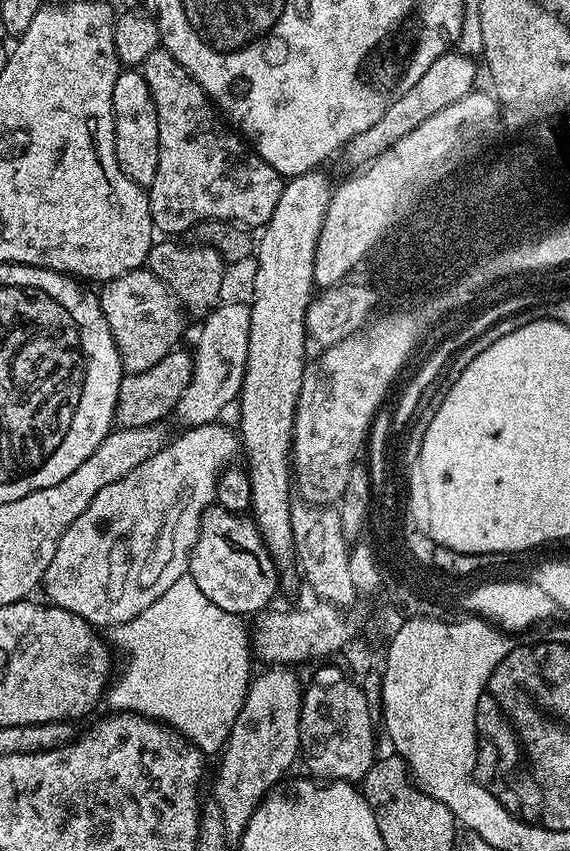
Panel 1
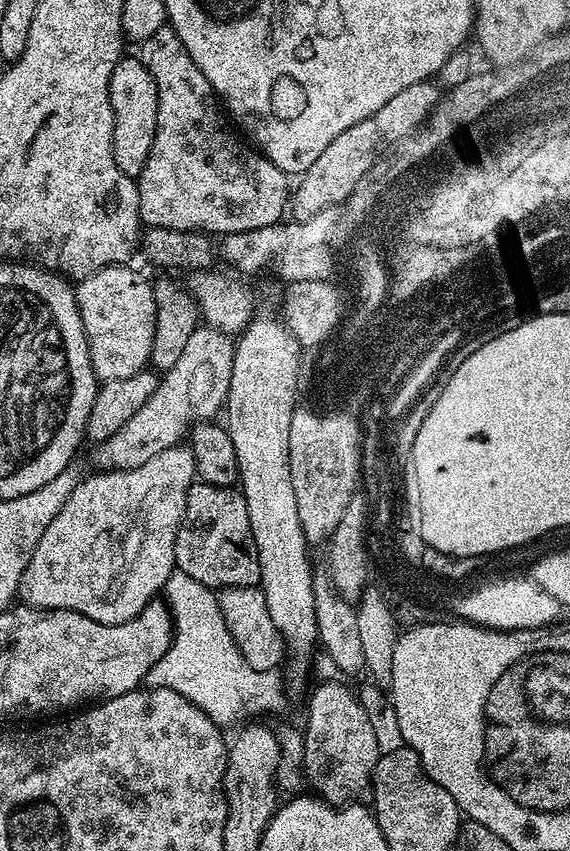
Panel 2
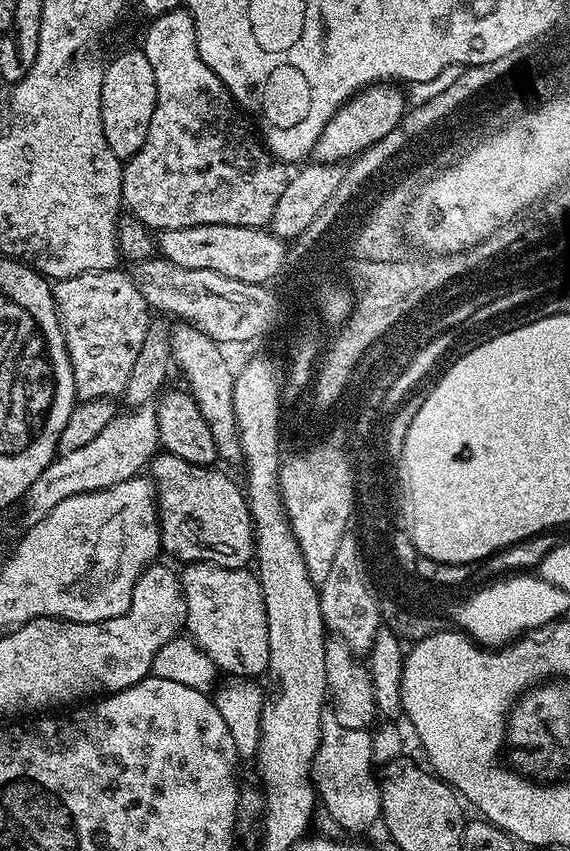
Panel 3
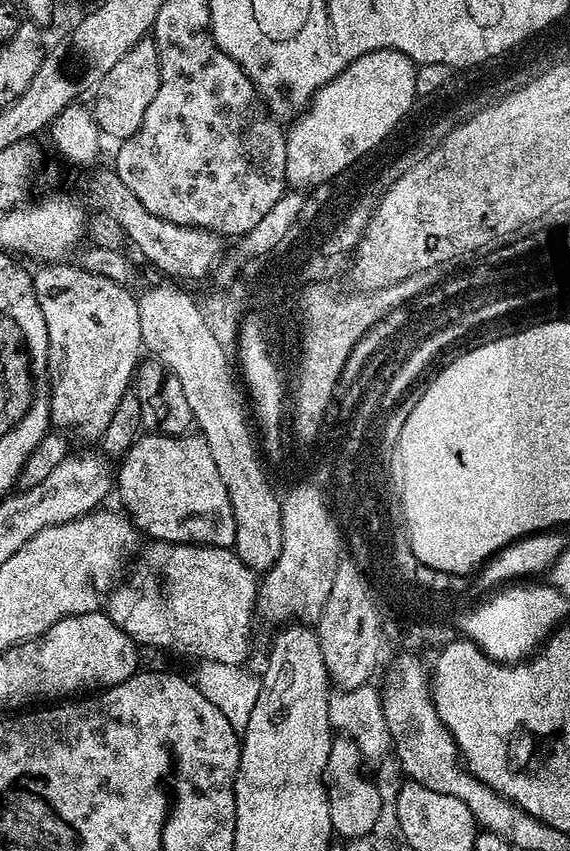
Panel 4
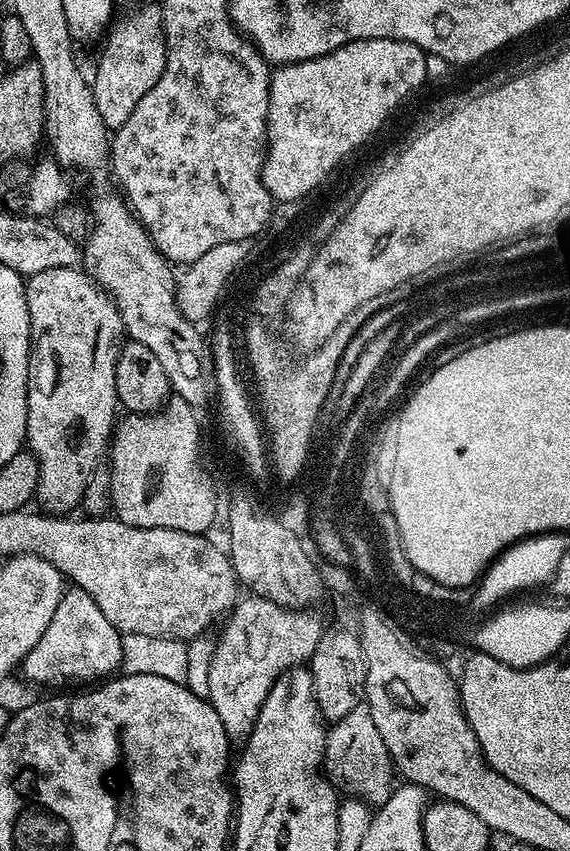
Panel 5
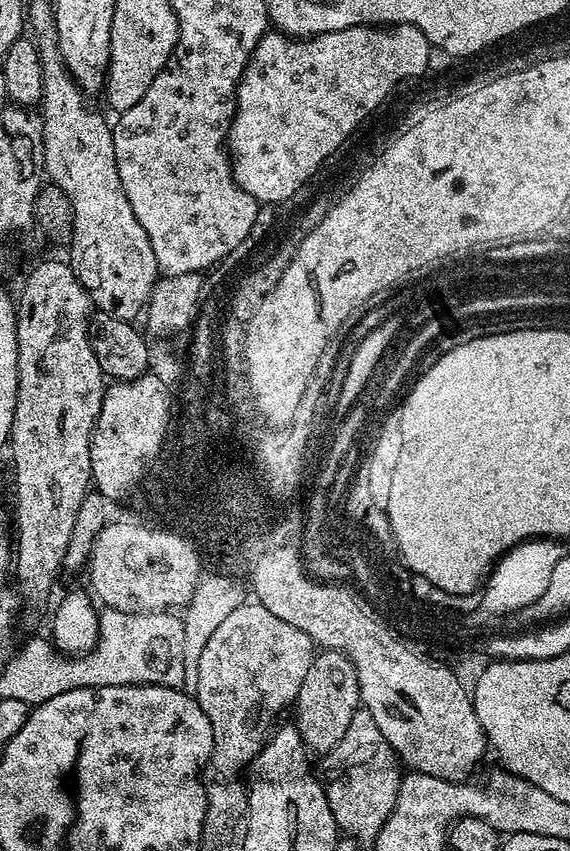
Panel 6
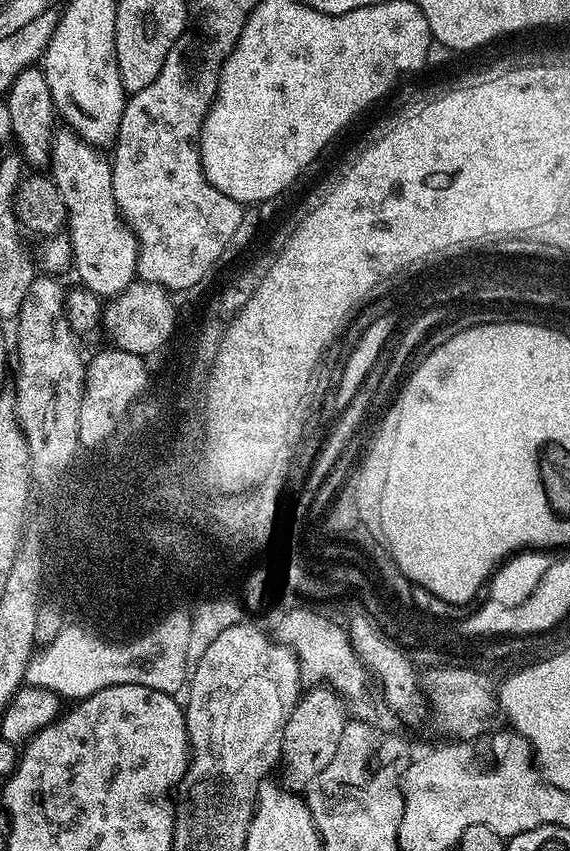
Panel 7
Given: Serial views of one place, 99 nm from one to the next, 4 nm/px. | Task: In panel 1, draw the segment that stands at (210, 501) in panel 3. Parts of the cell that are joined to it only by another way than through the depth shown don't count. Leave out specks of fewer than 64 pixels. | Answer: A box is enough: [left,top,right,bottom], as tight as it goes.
[187,506,282,618]

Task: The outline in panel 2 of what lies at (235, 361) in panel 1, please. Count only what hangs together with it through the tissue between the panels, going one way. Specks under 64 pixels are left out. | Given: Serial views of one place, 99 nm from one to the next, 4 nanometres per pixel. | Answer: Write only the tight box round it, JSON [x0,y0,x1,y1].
[95,326,236,470]

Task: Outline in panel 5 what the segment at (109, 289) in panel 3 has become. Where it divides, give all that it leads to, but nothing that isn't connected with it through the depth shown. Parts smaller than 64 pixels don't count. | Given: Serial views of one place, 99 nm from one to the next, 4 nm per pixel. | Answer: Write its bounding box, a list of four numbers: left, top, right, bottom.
[24,267,125,514]

